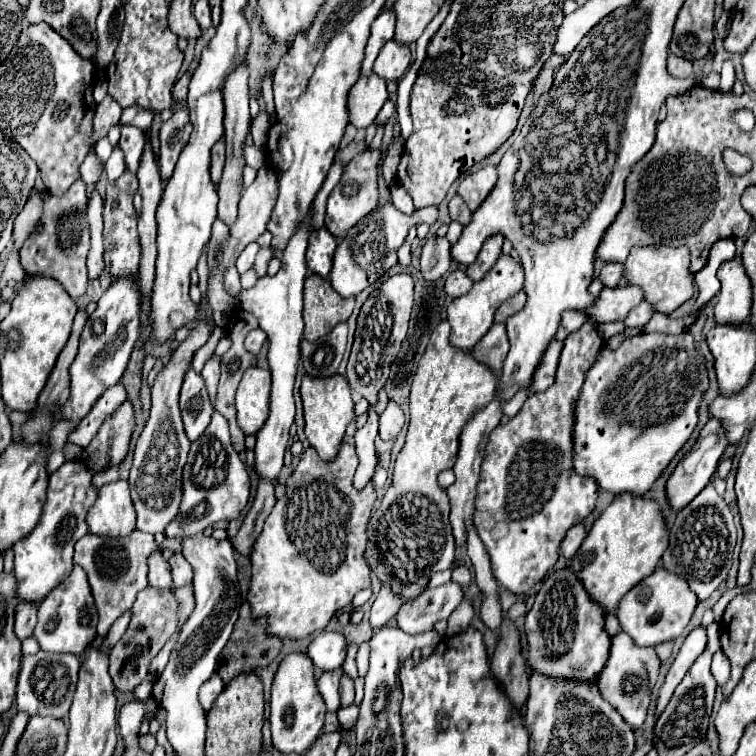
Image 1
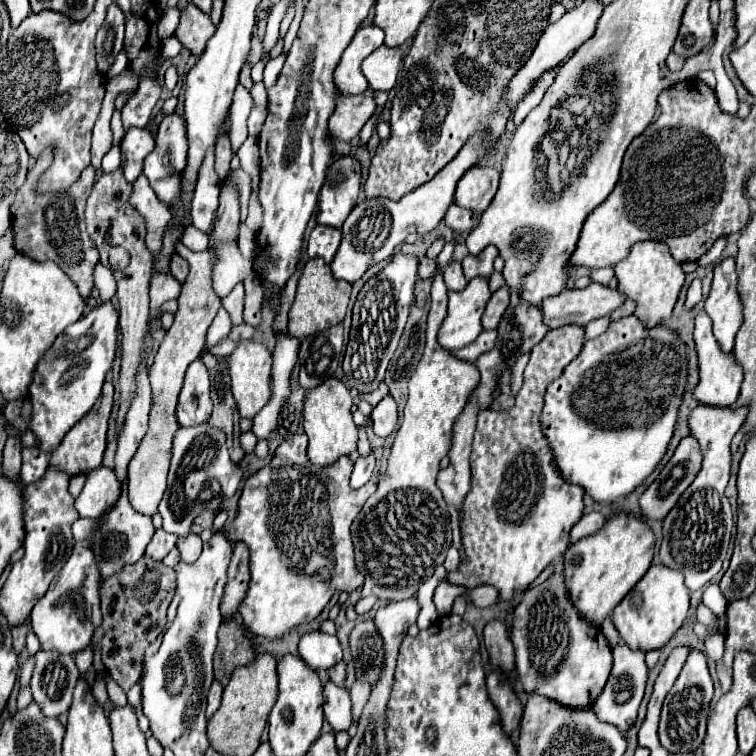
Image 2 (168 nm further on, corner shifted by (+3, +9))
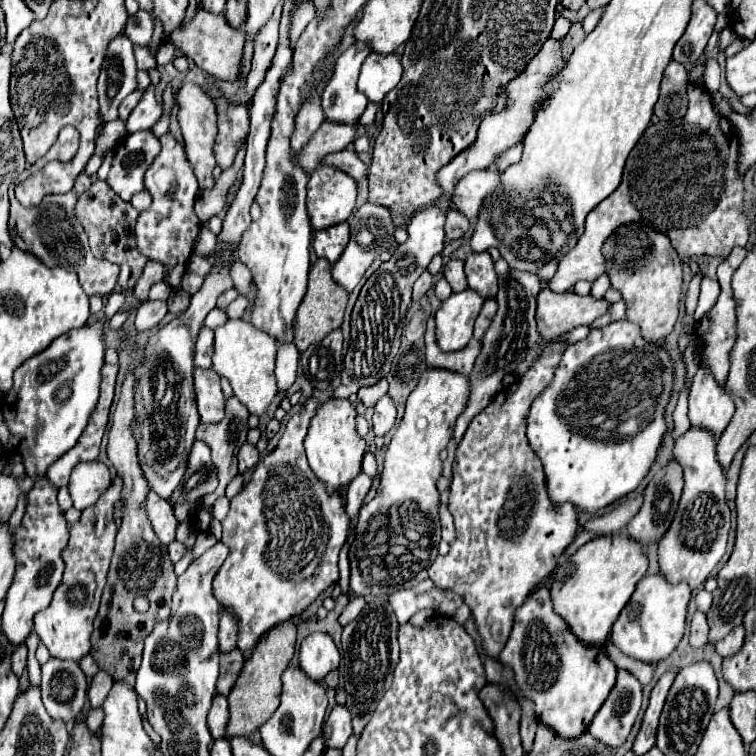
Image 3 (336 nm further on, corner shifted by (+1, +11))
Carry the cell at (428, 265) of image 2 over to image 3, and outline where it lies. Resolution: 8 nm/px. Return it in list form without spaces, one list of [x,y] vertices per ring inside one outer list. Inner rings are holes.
[[[424,272],[416,282],[414,282],[414,300],[420,300],[422,296],[426,296],[428,294],[428,290],[430,290],[430,286],[432,286],[432,276],[430,276],[430,272]]]

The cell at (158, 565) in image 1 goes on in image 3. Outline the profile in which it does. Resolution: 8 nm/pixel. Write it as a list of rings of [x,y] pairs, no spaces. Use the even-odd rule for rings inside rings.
[[[150,492],[148,502],[146,502],[146,512],[148,512],[152,528],[154,528],[156,536],[160,538],[160,542],[170,544],[174,540],[174,534],[178,528],[178,520],[174,516],[172,504],[168,500],[162,500],[158,494]]]

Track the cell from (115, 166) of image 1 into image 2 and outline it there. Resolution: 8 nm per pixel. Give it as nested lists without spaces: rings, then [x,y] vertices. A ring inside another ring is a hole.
[[[114,110],[112,114],[112,136],[114,136],[114,146],[120,146],[120,140],[124,136],[124,126],[122,126],[122,120],[120,120],[120,112]]]

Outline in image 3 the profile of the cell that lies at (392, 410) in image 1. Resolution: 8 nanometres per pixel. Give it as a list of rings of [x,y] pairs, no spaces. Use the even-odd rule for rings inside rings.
[[[382,396],[372,414],[372,430],[376,436],[384,436],[396,422],[396,406],[390,396]]]

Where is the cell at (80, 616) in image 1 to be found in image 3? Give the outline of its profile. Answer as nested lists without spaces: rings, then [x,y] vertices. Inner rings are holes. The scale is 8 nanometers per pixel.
[[[114,478],[110,488],[98,498],[98,504],[84,508],[82,516],[74,526],[70,526],[70,540],[62,550],[62,558],[66,564],[62,584],[56,588],[50,606],[36,614],[34,632],[48,646],[50,654],[60,660],[80,662],[86,654],[90,654],[90,634],[92,622],[98,612],[100,594],[106,584],[106,574],[114,550],[116,524],[114,524],[114,502],[120,500],[122,480]]]

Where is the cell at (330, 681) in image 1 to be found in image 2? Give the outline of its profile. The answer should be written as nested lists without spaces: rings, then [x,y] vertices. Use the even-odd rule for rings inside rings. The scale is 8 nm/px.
[[[332,680],[324,684],[324,716],[328,724],[338,730],[348,730],[352,722],[352,704],[350,704],[350,694],[346,688],[336,686]]]

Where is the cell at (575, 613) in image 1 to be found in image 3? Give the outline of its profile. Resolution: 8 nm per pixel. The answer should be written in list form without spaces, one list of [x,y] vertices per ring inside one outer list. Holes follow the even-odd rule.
[[[544,586],[532,592],[524,602],[524,606],[516,610],[514,628],[504,650],[500,652],[500,660],[504,666],[512,668],[520,694],[534,704],[536,720],[550,726],[558,736],[566,740],[574,740],[588,730],[588,724],[592,722],[594,714],[606,702],[610,690],[616,684],[616,666],[606,658],[604,648],[584,646],[580,640],[576,640],[576,636],[570,632],[566,622],[558,614],[554,614],[550,592]]]

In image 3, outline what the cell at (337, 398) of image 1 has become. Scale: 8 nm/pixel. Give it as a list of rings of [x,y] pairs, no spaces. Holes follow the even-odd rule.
[[[326,400],[316,416],[310,422],[308,434],[304,438],[304,448],[308,456],[308,464],[312,472],[322,480],[328,492],[342,492],[350,486],[350,482],[362,472],[362,458],[366,454],[366,442],[356,434],[354,428],[356,410],[350,406],[348,400]]]

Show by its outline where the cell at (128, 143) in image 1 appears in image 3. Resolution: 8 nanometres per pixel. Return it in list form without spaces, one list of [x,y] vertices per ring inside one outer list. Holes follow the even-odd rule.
[[[134,132],[114,150],[114,160],[106,182],[122,198],[130,200],[144,190],[144,172],[160,152],[160,140],[152,132]]]

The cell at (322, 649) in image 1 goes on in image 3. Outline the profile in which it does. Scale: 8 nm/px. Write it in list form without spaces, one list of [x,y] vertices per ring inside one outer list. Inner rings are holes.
[[[314,632],[302,640],[300,668],[308,678],[320,682],[330,670],[336,670],[338,664],[340,664],[340,652],[328,634]]]

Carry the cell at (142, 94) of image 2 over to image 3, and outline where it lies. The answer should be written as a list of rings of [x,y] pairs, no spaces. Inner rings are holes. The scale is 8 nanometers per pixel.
[[[146,92],[140,104],[132,110],[130,118],[126,120],[126,132],[134,134],[138,130],[152,130],[152,126],[162,116],[162,104],[156,102],[154,92]]]

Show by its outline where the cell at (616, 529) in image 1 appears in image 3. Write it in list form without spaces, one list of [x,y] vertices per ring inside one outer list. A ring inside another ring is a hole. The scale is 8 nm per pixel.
[[[626,536],[594,538],[576,550],[554,574],[550,596],[554,612],[570,626],[570,632],[586,646],[602,646],[610,634],[610,628],[626,602],[630,600],[638,580],[646,574],[648,560],[638,542],[626,540]]]

